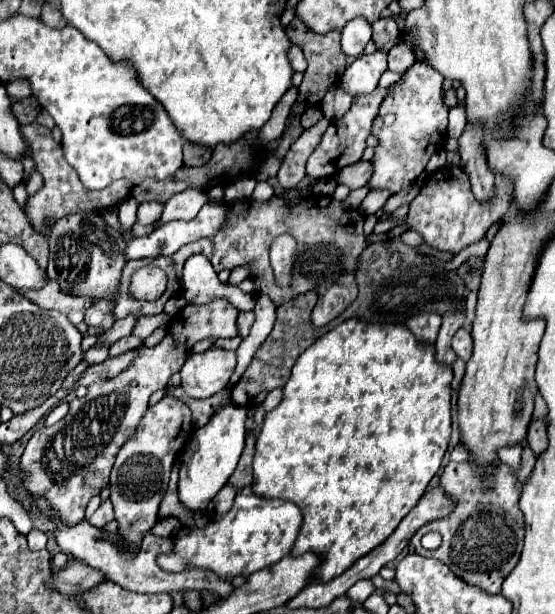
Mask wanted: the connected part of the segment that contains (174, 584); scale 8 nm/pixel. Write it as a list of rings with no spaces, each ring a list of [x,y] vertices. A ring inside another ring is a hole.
[[[28,494],[26,502],[22,502],[22,504],[32,514],[32,518],[44,518],[46,522],[54,524],[54,540],[56,540],[56,544],[60,546],[60,550],[64,554],[68,554],[68,556],[72,556],[76,560],[82,560],[84,564],[88,564],[92,568],[102,570],[108,580],[120,584],[126,590],[140,592],[140,594],[160,594],[160,592],[166,592],[166,594],[172,594],[172,592],[186,594],[190,590],[198,590],[198,592],[206,590],[206,592],[218,594],[220,598],[226,598],[232,592],[232,584],[230,582],[220,580],[220,578],[216,578],[216,574],[212,574],[208,570],[202,570],[202,568],[188,568],[188,570],[178,572],[178,574],[162,570],[156,564],[156,556],[160,552],[170,552],[170,548],[172,548],[172,540],[170,538],[158,538],[158,536],[148,532],[142,538],[140,554],[136,554],[136,558],[124,558],[124,554],[120,554],[120,542],[116,542],[116,538],[120,538],[118,532],[106,532],[106,530],[96,528],[96,526],[92,526],[88,522],[78,522],[76,526],[60,524],[60,518],[48,506],[48,500],[40,498],[40,496],[30,496]]]

